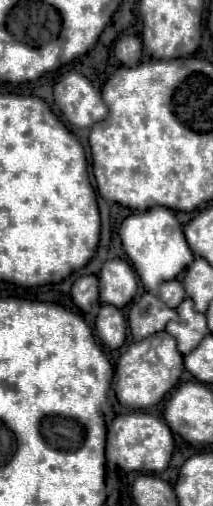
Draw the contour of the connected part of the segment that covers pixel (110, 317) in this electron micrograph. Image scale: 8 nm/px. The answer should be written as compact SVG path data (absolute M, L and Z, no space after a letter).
M102 304L96 318L96 334L104 346L112 350L120 348L126 340L126 320L122 312L110 304Z

